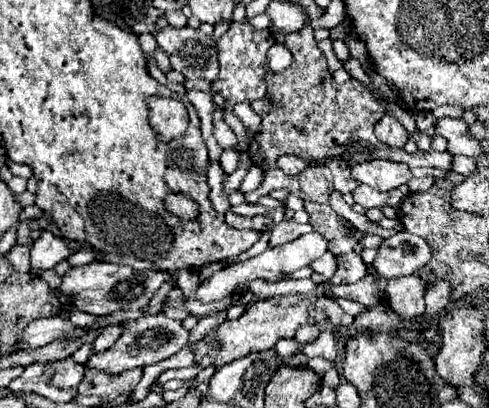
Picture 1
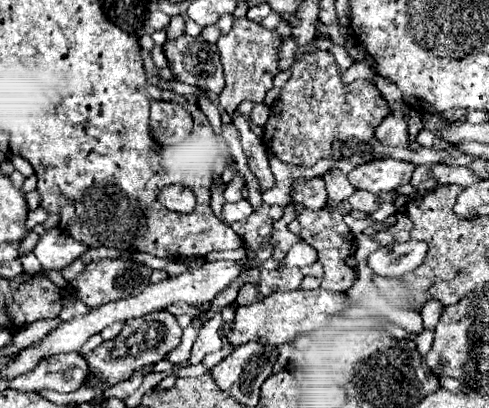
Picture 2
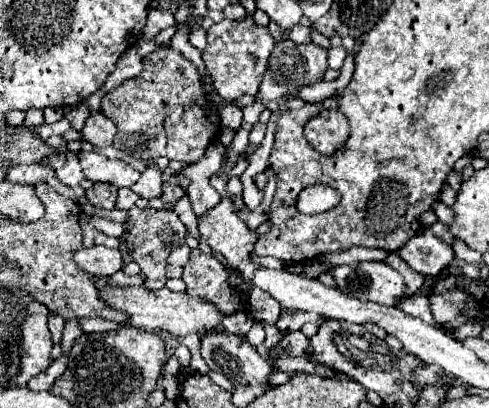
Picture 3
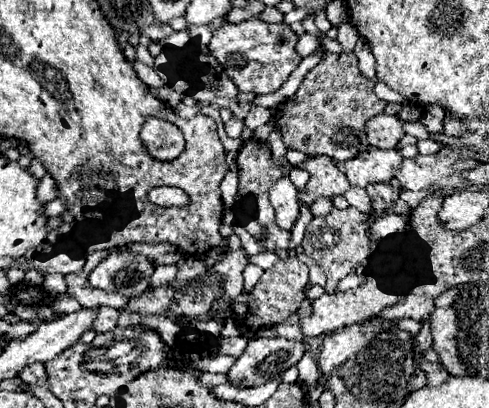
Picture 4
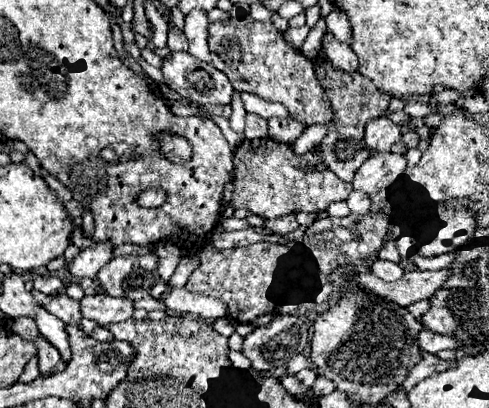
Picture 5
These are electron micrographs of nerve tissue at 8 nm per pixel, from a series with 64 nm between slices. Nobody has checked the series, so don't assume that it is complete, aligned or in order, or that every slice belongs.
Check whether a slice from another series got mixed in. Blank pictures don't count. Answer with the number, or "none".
none

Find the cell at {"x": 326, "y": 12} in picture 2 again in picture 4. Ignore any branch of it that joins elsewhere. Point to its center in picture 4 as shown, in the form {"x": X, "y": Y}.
{"x": 349, "y": 37}

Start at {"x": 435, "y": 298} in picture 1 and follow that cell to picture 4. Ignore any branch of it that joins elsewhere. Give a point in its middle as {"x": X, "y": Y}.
{"x": 424, "y": 337}

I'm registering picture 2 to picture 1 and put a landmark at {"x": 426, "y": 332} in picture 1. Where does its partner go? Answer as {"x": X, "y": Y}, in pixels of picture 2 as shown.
{"x": 420, "y": 329}

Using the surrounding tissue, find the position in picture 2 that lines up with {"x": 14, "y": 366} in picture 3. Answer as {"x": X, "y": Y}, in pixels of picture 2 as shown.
{"x": 468, "y": 362}

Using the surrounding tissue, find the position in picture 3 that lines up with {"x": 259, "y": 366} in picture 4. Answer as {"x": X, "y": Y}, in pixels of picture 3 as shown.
{"x": 231, "y": 359}

